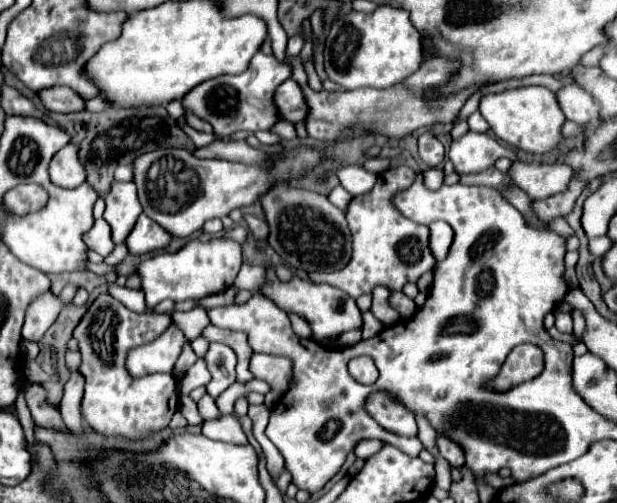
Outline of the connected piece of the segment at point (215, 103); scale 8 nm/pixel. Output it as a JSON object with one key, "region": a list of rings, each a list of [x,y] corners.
{"region":[[[255,54],[245,72],[235,76],[219,76],[199,84],[185,96],[183,106],[185,110],[211,122],[215,134],[221,134],[221,136],[229,136],[233,132],[271,130],[279,122],[277,108],[273,108],[273,92],[289,76],[291,76],[289,64],[279,64],[275,56]]]}

